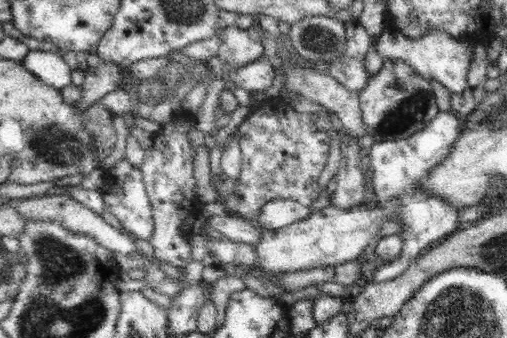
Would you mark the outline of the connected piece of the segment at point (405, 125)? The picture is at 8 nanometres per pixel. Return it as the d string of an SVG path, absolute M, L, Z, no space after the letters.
M384 59L380 71L372 75L371 79L368 79L367 85L358 95L361 116L367 127L366 135L374 137L375 142L381 142L384 139L398 140L411 136L413 133L424 129L440 113L430 81L412 73L412 67L402 59Z

